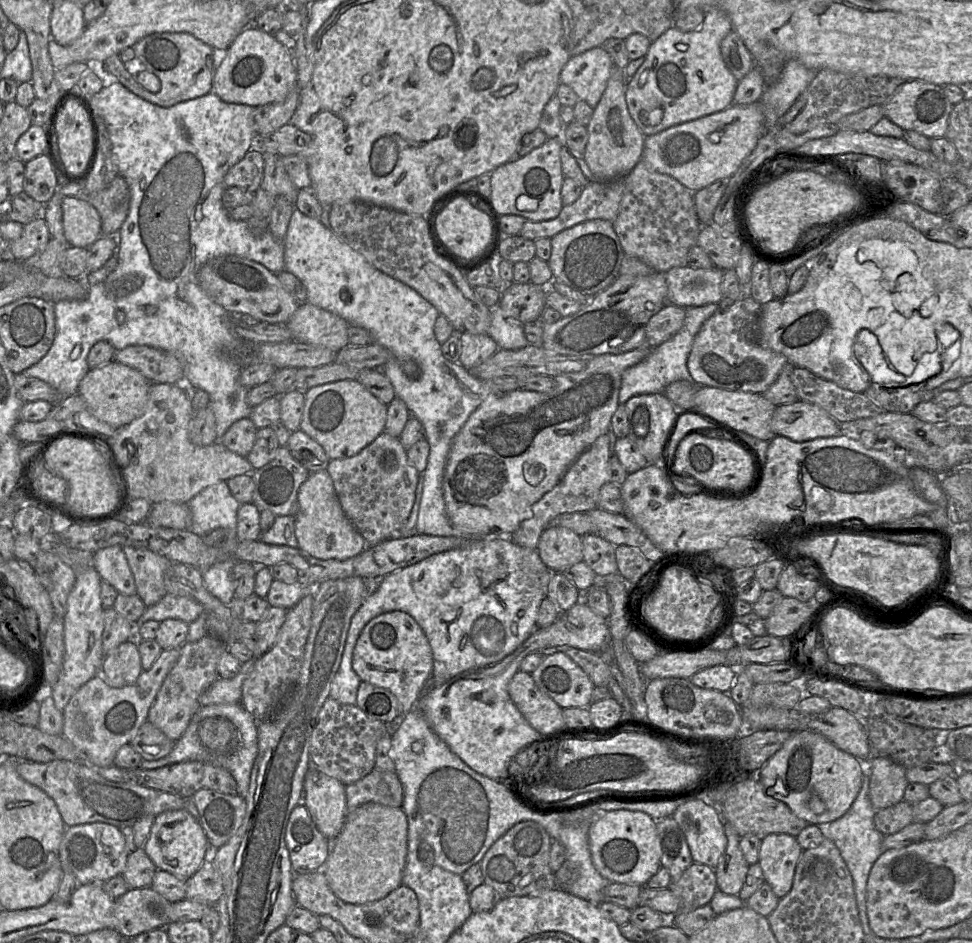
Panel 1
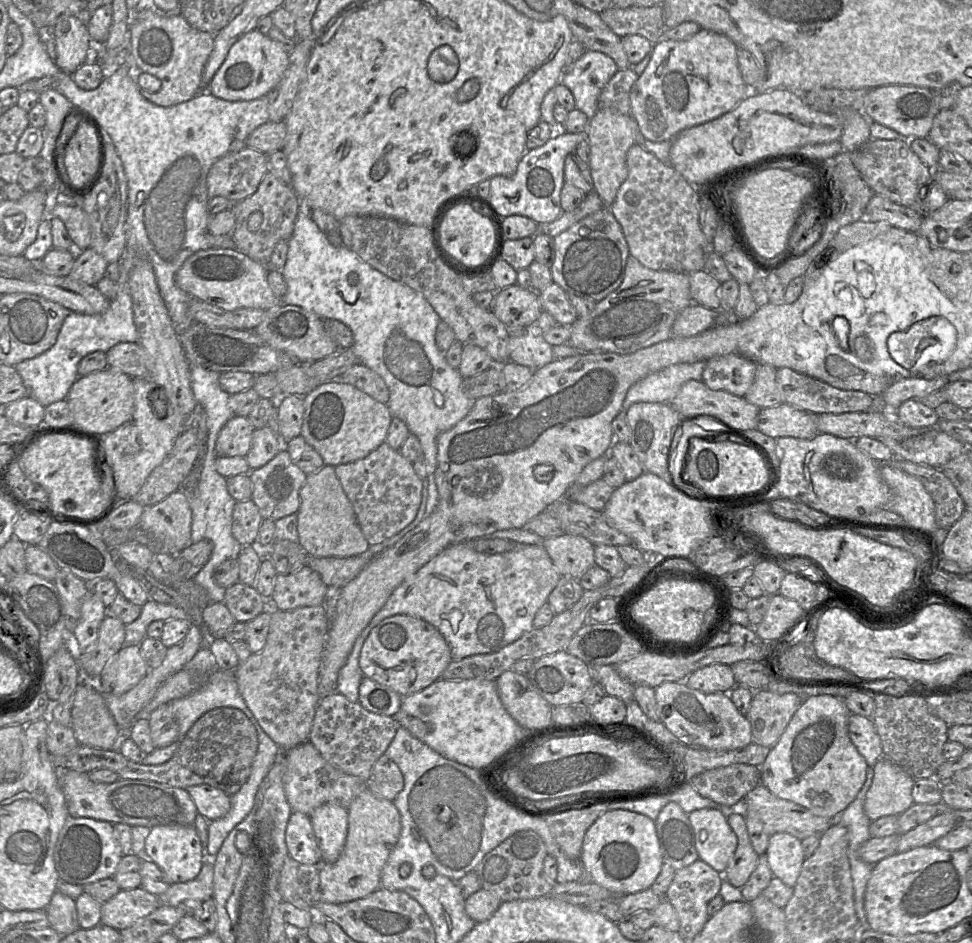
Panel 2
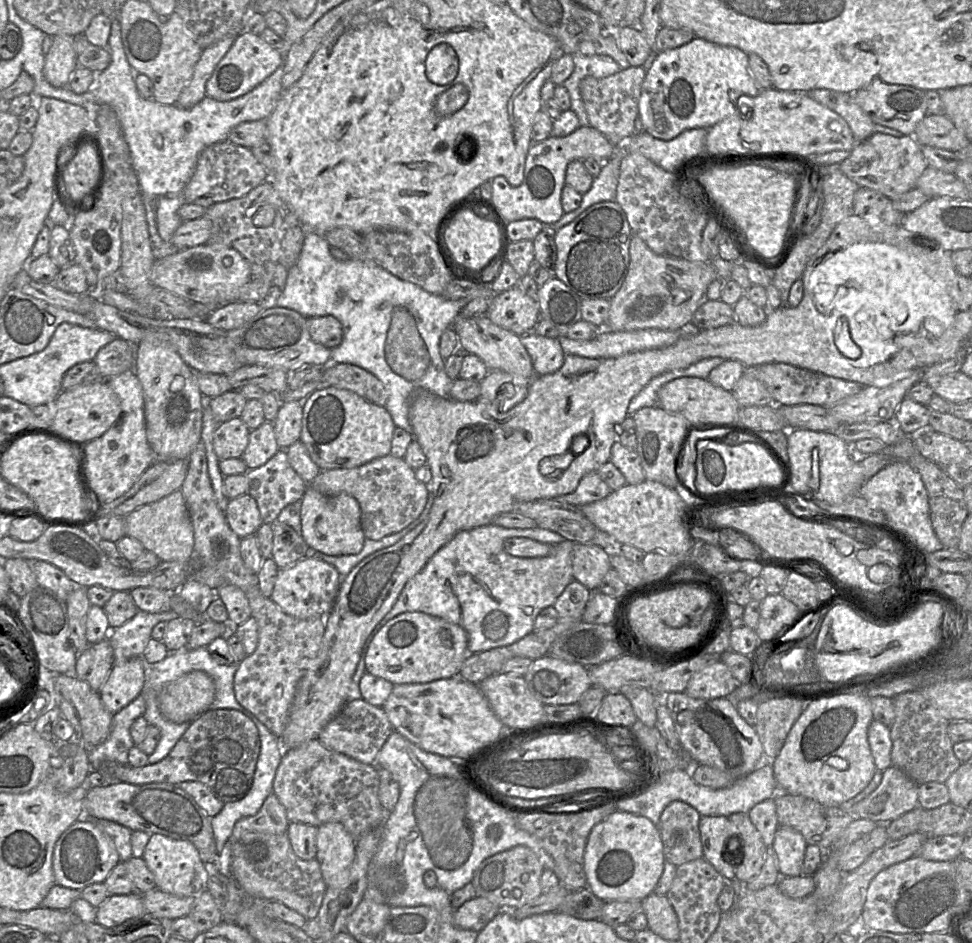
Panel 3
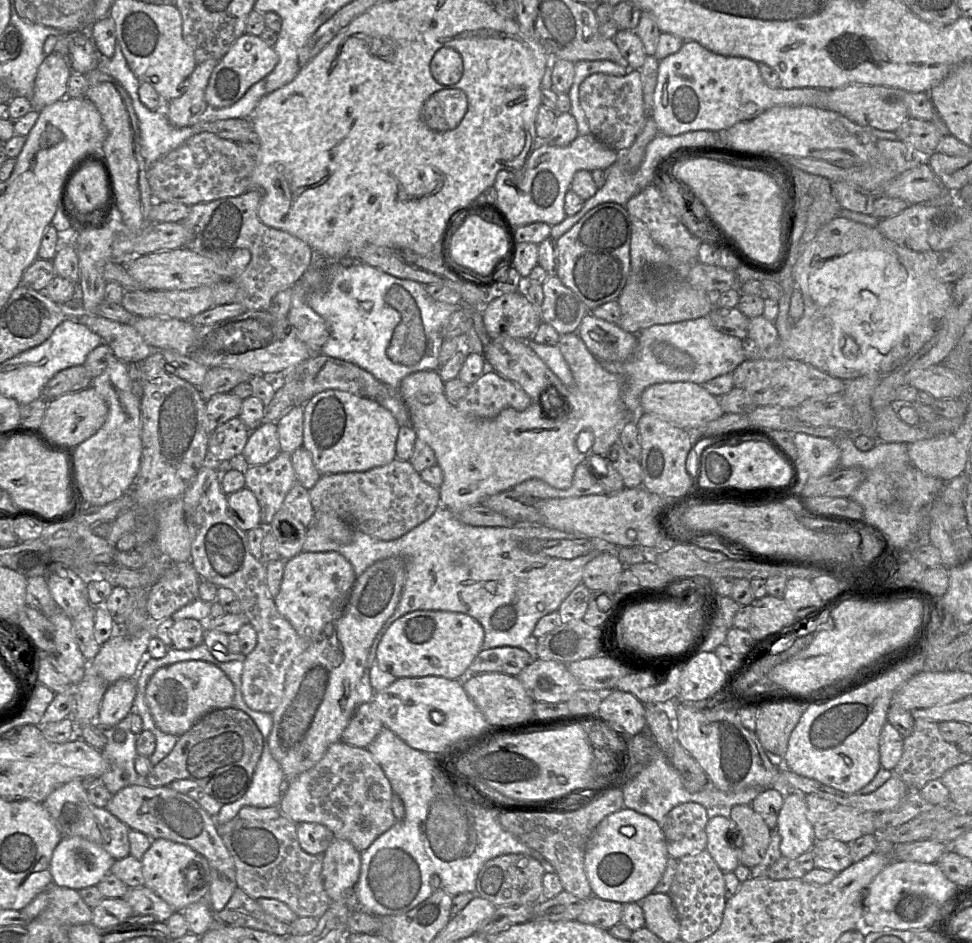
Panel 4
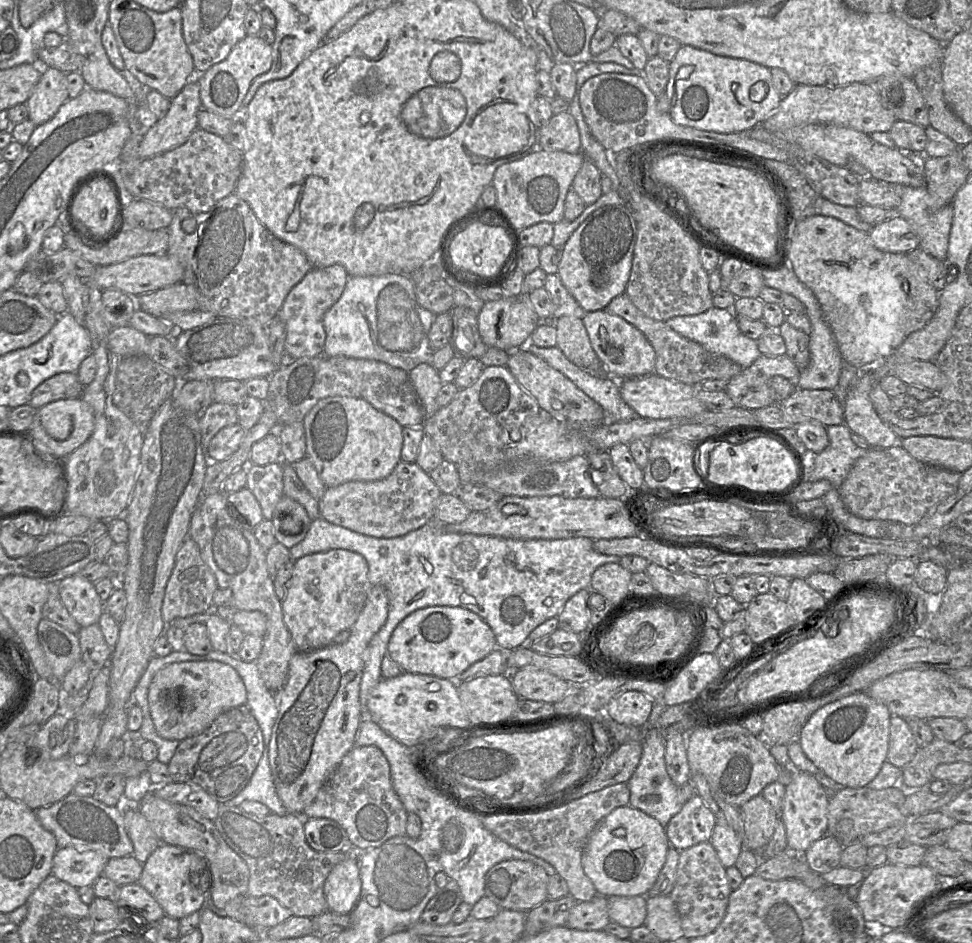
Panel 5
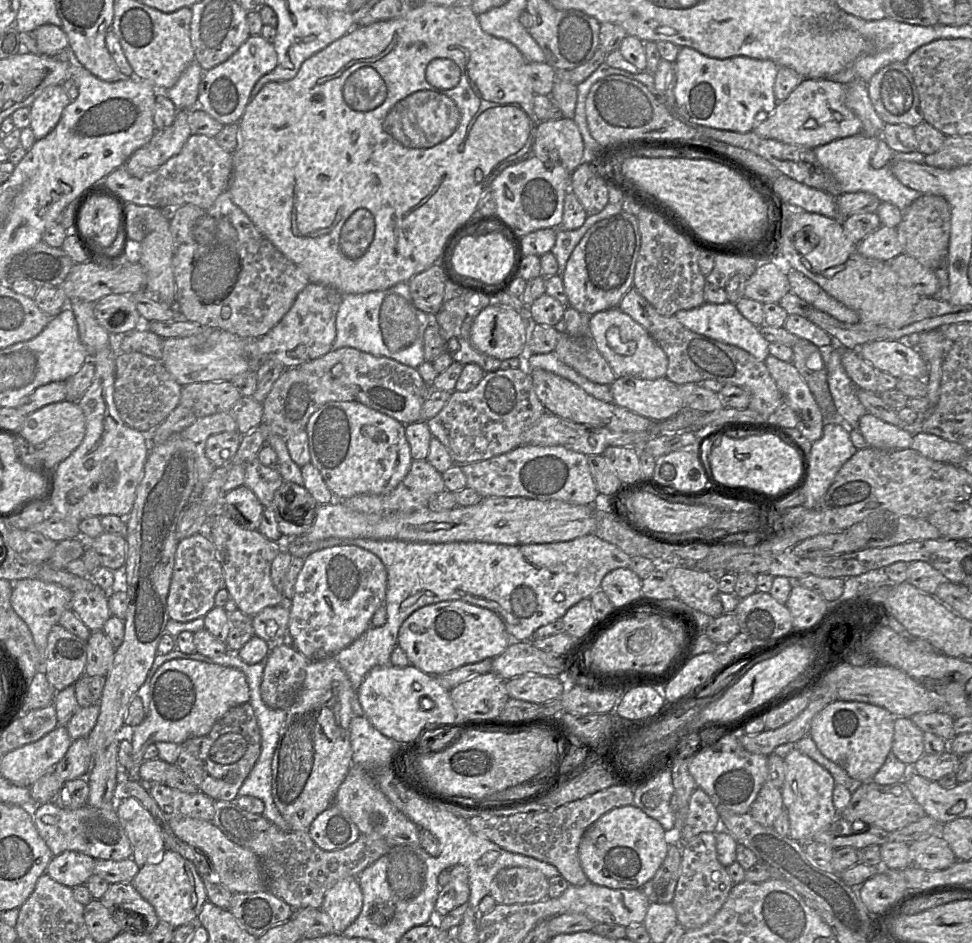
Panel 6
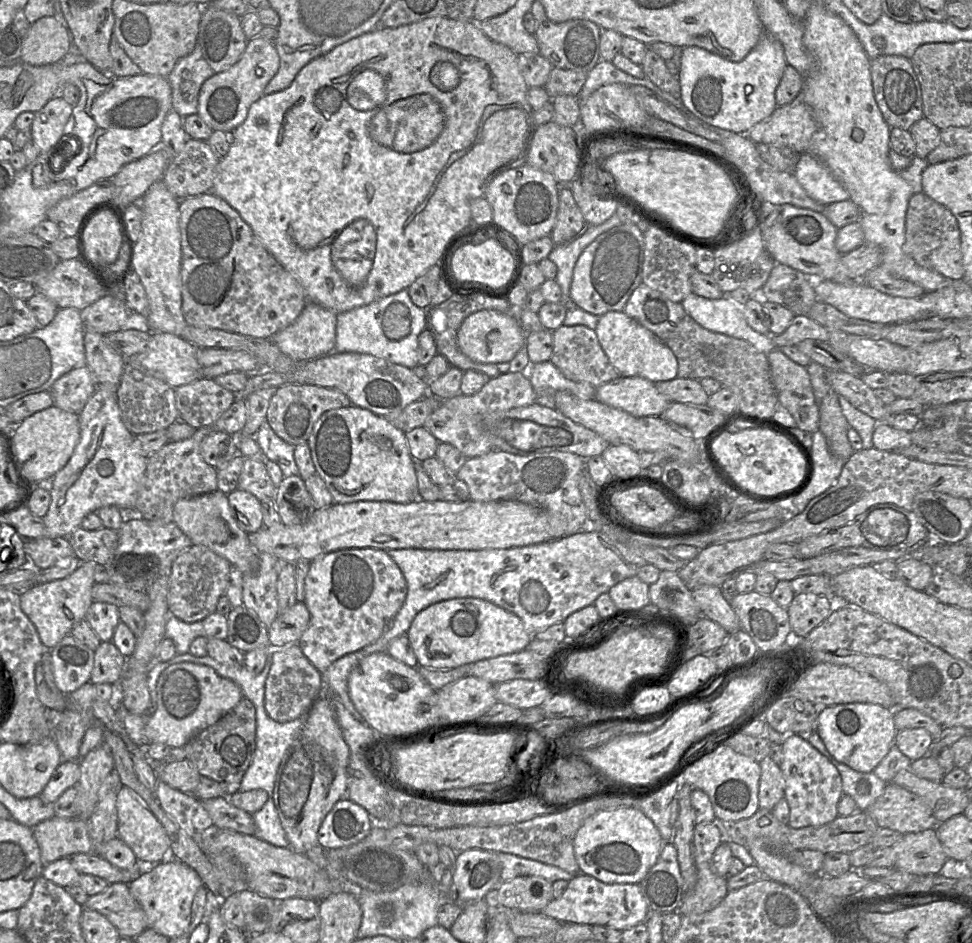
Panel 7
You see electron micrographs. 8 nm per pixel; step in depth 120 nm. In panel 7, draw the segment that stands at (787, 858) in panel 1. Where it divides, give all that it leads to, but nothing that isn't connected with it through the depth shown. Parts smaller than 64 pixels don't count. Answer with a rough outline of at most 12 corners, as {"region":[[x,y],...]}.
{"region":[[798,734],[780,768],[789,826],[838,817],[838,769]]}

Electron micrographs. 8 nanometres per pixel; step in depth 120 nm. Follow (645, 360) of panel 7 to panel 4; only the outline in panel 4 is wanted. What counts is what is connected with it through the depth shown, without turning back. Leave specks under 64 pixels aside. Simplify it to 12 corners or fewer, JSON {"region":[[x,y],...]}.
{"region":[[587,313],[577,333],[599,361],[631,357],[637,336]]}

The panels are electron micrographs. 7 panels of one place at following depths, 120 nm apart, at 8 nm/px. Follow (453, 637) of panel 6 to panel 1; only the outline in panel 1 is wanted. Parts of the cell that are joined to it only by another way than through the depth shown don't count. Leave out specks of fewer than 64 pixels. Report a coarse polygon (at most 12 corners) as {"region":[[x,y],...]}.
{"region":[[393,611],[361,632],[352,661],[401,715],[432,676],[419,624]]}

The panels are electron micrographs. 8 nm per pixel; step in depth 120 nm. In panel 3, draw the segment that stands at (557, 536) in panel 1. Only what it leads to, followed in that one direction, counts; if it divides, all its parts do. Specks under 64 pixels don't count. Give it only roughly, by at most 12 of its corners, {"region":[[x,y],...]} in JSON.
{"region":[[575,543],[574,580],[598,590],[612,568],[610,551]]}

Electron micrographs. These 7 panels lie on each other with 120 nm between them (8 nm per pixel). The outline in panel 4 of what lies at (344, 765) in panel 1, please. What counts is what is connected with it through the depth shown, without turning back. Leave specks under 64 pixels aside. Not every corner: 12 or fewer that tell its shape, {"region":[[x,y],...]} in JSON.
{"region":[[372,702],[359,704],[341,742],[367,748],[384,728]]}

